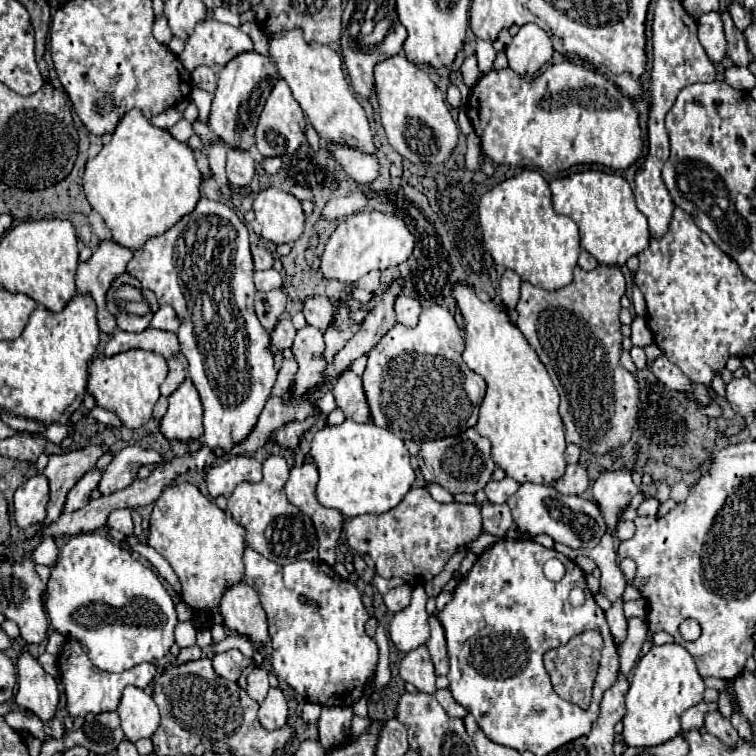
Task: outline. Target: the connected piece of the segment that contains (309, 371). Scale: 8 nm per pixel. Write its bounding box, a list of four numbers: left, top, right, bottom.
[291,326,327,396]

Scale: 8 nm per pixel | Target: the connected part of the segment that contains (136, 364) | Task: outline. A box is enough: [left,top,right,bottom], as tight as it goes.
[87,350,167,430]

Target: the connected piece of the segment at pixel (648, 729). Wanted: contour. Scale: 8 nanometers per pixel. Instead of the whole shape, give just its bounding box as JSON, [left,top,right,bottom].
[623,644,705,746]

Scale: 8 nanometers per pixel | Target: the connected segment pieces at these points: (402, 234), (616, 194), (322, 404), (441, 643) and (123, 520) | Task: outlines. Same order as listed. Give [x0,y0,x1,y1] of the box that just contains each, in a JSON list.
[[321,212,413,288],[549,170,651,266],[317,392,337,414],[427,614,449,676],[107,508,133,536]]

